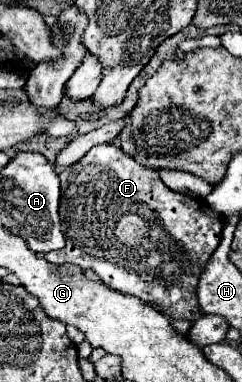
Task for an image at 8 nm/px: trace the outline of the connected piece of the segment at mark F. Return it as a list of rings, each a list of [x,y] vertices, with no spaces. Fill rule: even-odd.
[[[103,143],[89,153],[85,153],[77,163],[69,169],[59,173],[61,179],[61,231],[65,233],[65,249],[57,249],[45,255],[47,261],[61,265],[61,263],[75,263],[81,269],[93,269],[101,281],[117,291],[135,295],[151,305],[157,305],[173,319],[189,319],[197,321],[203,311],[199,309],[197,301],[197,285],[199,275],[203,273],[207,261],[217,249],[223,233],[223,219],[221,215],[213,213],[203,199],[189,197],[169,189],[157,169],[147,169],[145,165],[137,165],[133,157],[121,153],[115,143]],[[173,291],[181,291],[181,299],[165,299],[173,295]]]

